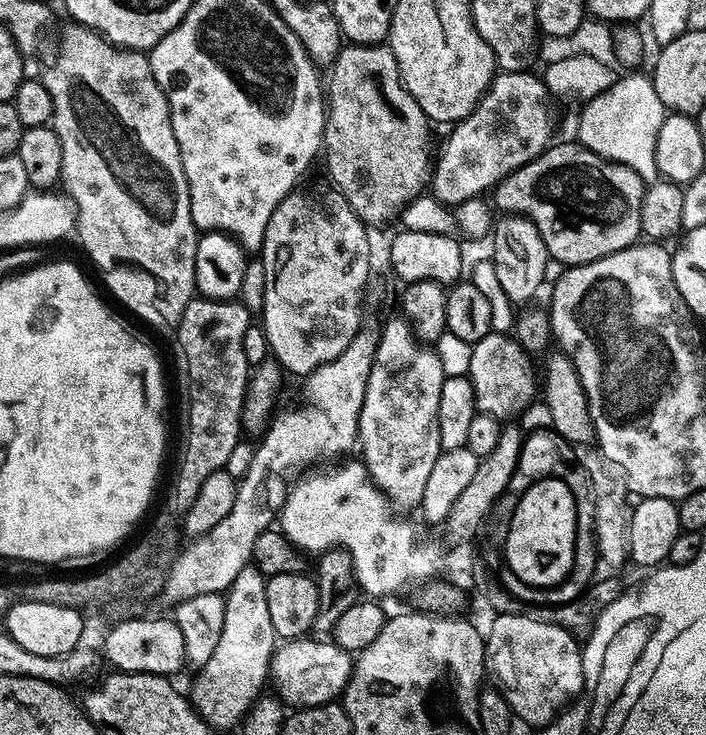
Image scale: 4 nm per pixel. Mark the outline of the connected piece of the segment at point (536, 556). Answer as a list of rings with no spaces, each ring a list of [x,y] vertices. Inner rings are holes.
[[[539,478],[519,496],[510,522],[509,536],[503,546],[503,563],[529,588],[545,588],[560,584],[572,568],[575,544],[576,496],[564,480]]]

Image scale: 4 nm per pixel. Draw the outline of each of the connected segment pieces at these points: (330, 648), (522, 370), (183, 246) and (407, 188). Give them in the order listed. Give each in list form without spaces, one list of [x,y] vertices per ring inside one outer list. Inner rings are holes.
[[[297,638],[281,643],[276,651],[272,653],[270,676],[274,684],[276,680],[276,686],[278,688],[276,690],[285,705],[299,706],[300,708],[317,708],[319,704],[331,704],[343,693],[344,687],[348,685],[348,680],[352,677],[354,669],[353,653],[347,652],[344,648],[339,648],[337,644],[329,642],[327,639],[312,639]]]
[[[492,332],[478,343],[471,345],[466,375],[474,386],[477,413],[507,421],[514,412],[532,400],[532,364],[529,353],[511,335]]]
[[[72,26],[72,29],[64,36],[64,41],[60,44],[60,53],[56,56],[56,61],[52,64],[52,69],[42,76],[46,90],[50,90],[50,98],[54,98],[54,114],[52,115],[51,127],[58,134],[58,138],[62,142],[62,174],[60,180],[62,181],[63,189],[67,195],[71,196],[73,203],[76,206],[76,226],[75,231],[80,232],[80,244],[88,251],[87,259],[94,265],[95,262],[100,260],[98,264],[112,264],[112,260],[136,260],[136,264],[144,264],[144,268],[152,268],[152,272],[156,272],[156,276],[164,276],[164,284],[168,284],[168,308],[183,308],[197,295],[196,291],[196,241],[198,239],[198,229],[192,215],[190,214],[190,194],[188,193],[188,183],[186,182],[186,174],[182,170],[182,158],[180,157],[180,147],[174,138],[174,130],[170,122],[170,110],[168,109],[168,100],[164,97],[164,91],[158,86],[158,82],[152,76],[152,67],[148,61],[148,56],[140,50],[129,50],[126,48],[117,48],[116,45],[111,44],[109,40],[99,36],[97,32],[93,32],[91,28],[83,26]]]
[[[353,44],[341,47],[336,60],[330,65],[329,76],[326,76],[326,115],[324,118],[324,143],[322,145],[323,155],[328,155],[328,172],[332,175],[331,183],[336,191],[341,192],[350,202],[354,214],[364,221],[365,225],[380,224],[383,220],[388,220],[392,215],[397,215],[410,200],[421,195],[425,191],[430,180],[430,156],[428,160],[428,127],[430,121],[424,115],[423,110],[418,106],[418,102],[404,88],[403,80],[399,74],[398,62],[395,61],[391,49],[384,44]]]

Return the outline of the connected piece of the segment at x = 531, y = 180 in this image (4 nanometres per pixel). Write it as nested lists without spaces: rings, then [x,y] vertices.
[[[556,142],[529,164],[523,164],[505,176],[495,186],[494,194],[501,213],[526,216],[532,220],[534,226],[538,226],[538,234],[542,234],[542,242],[546,242],[549,257],[555,263],[557,260],[560,266],[571,266],[606,258],[618,250],[632,247],[641,239],[640,206],[645,187],[646,181],[637,172],[613,160],[602,159],[583,144]]]

